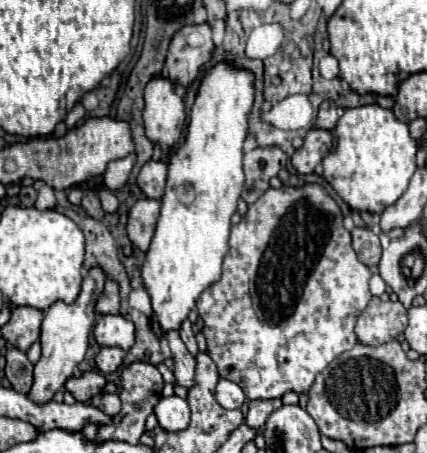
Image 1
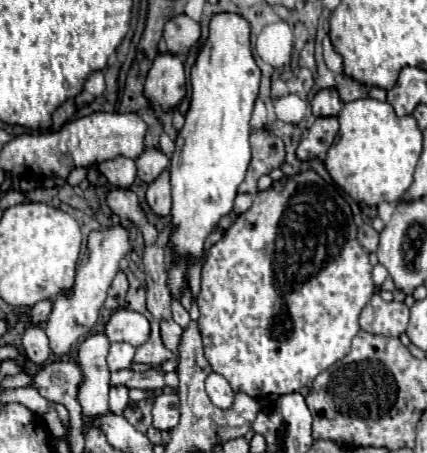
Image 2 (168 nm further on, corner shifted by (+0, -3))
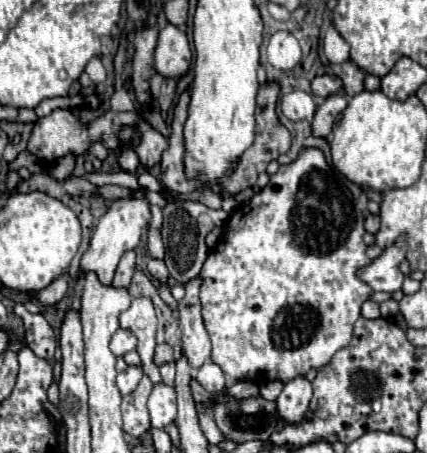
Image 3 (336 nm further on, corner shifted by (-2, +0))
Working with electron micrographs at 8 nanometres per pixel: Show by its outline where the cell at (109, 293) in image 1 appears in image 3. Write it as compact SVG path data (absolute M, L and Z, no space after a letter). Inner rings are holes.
M127 251L127 253L123 253L123 257L121 257L119 265L117 265L117 271L115 271L113 285L127 287L127 285L131 283L133 271L135 271L135 251Z

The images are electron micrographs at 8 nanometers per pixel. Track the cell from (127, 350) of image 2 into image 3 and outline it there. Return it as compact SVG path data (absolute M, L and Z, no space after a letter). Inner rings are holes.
M117 329L115 331L115 335L113 335L113 339L111 339L111 351L117 355L117 357L121 357L123 353L127 353L127 351L133 351L137 347L137 337L129 331L129 329Z

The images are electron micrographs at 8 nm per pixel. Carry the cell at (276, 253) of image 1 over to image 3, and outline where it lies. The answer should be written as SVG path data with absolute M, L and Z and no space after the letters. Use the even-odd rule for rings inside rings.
M307 147L299 153L299 157L289 163L289 165L281 165L279 171L275 175L271 175L267 187L263 187L257 195L251 197L251 201L241 203L229 217L227 221L227 229L225 235L221 237L221 241L209 251L209 257L201 269L203 273L203 285L201 285L201 303L203 303L203 321L207 327L207 333L211 337L213 343L213 351L211 351L211 359L213 363L217 363L225 375L229 375L231 379L237 381L249 381L255 385L265 385L271 381L291 381L297 375L307 375L309 369L319 369L323 365L327 365L327 361L331 361L331 357L343 349L343 345L349 345L351 341L351 333L353 333L353 323L359 319L361 315L361 305L363 301L369 299L371 295L371 287L363 285L363 281L359 281L355 269L359 269L359 265L367 265L369 257L365 255L365 243L363 243L363 215L359 211L355 211L355 203L353 203L353 195L345 183L345 179L341 175L337 175L325 161L325 155L321 149L315 147Z

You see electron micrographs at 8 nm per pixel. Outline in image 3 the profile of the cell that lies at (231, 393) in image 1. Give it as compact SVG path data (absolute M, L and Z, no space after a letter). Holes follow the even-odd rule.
M213 361L203 363L203 365L195 371L195 379L197 379L197 381L201 383L201 387L207 389L207 391L221 391L221 389L225 389L225 385L227 385L227 379L225 379L221 367L215 365Z

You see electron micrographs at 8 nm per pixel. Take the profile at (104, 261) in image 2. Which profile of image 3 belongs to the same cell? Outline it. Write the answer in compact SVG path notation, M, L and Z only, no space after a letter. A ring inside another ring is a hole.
M135 189L129 197L113 201L111 207L107 209L107 213L99 219L99 223L95 225L95 229L91 233L89 249L85 251L85 255L81 259L81 269L83 271L95 271L97 277L105 285L109 285L113 281L113 275L115 275L115 269L117 269L121 255L139 245L141 235L143 235L145 227L149 225L149 221L151 221L151 203L145 197L143 189Z

